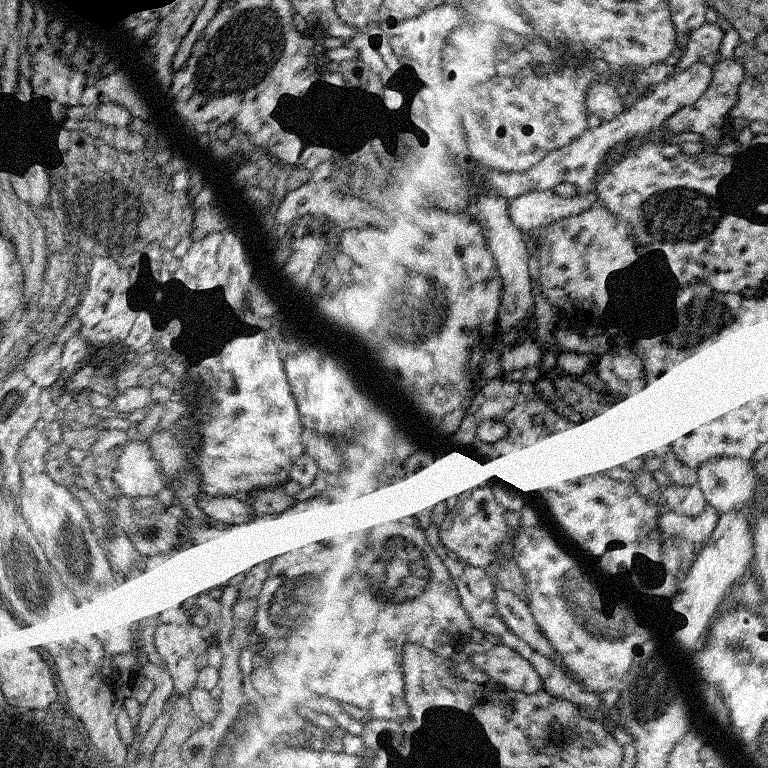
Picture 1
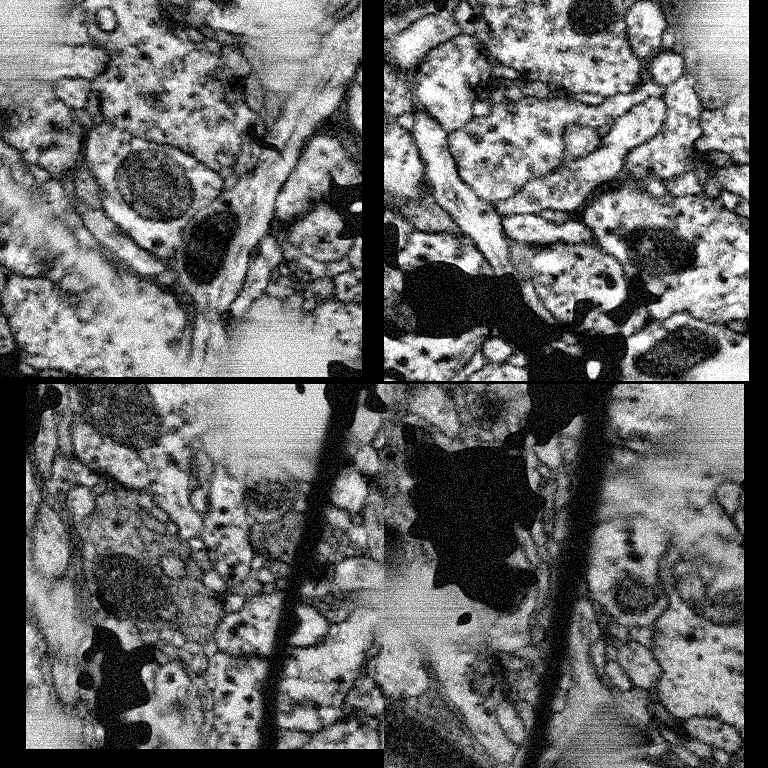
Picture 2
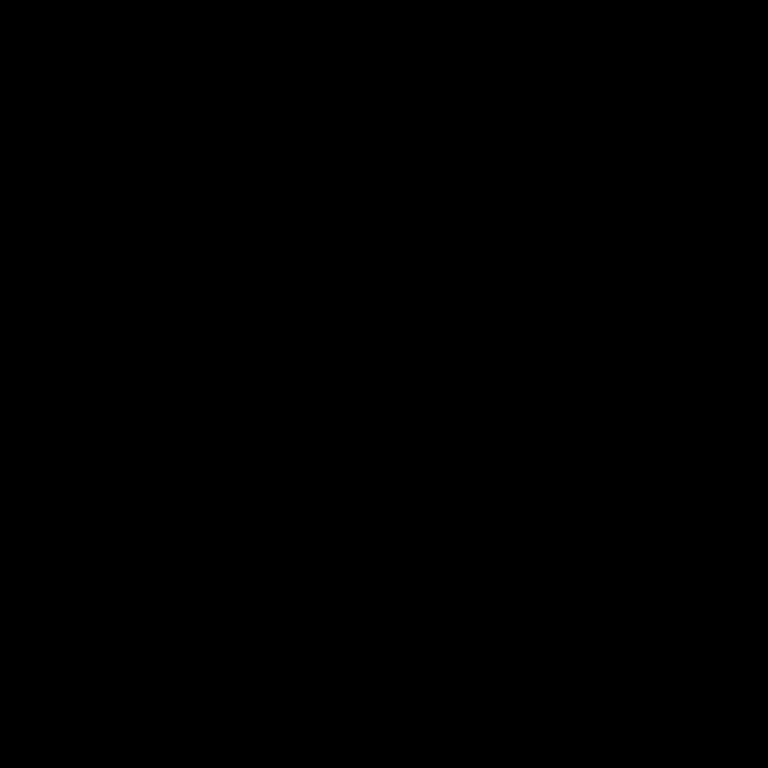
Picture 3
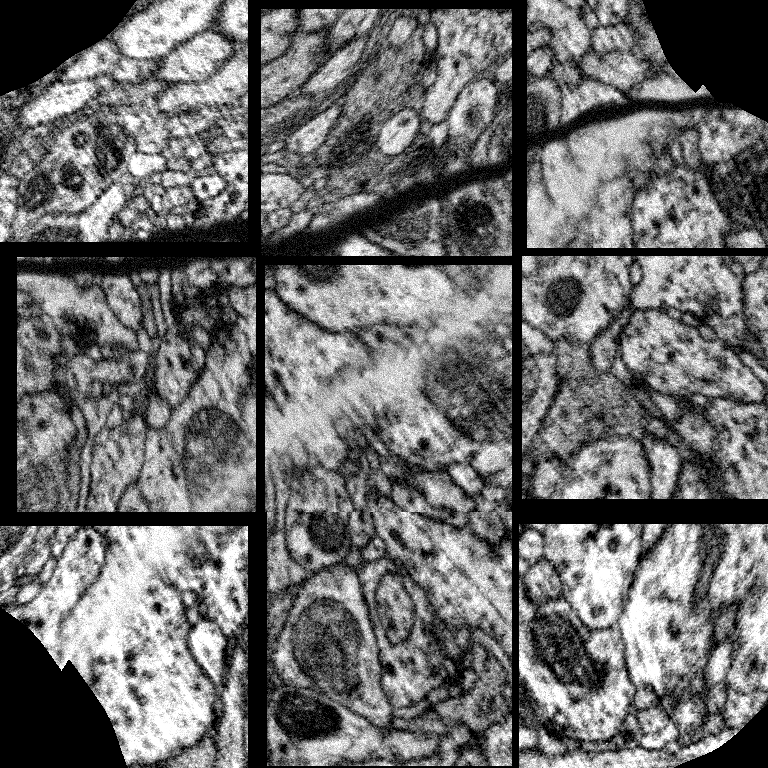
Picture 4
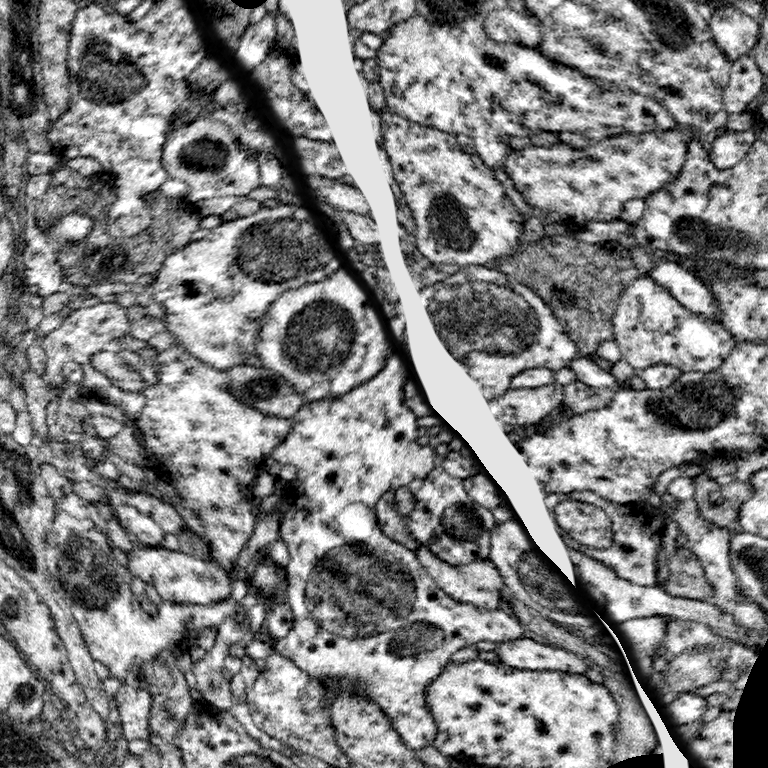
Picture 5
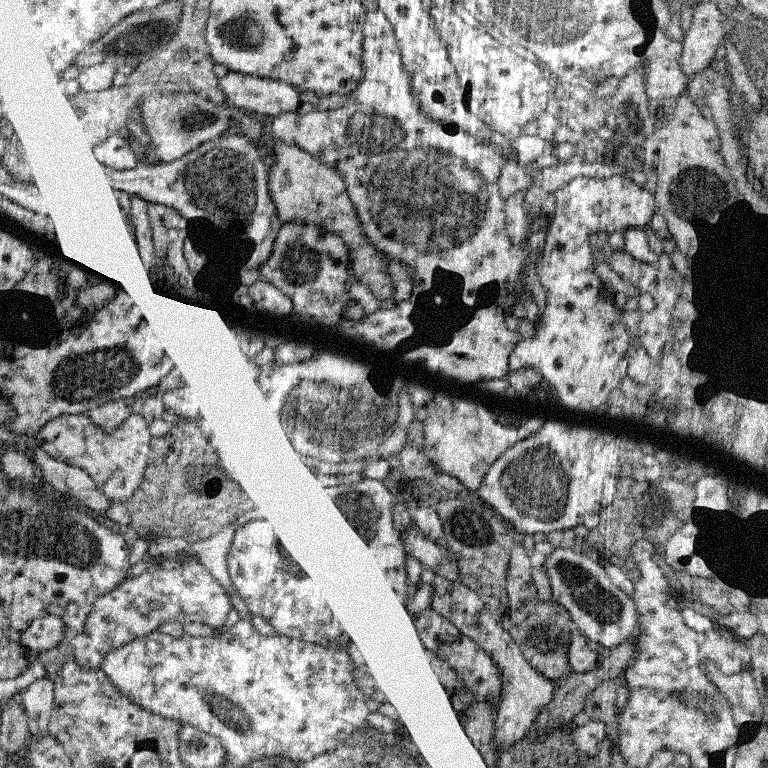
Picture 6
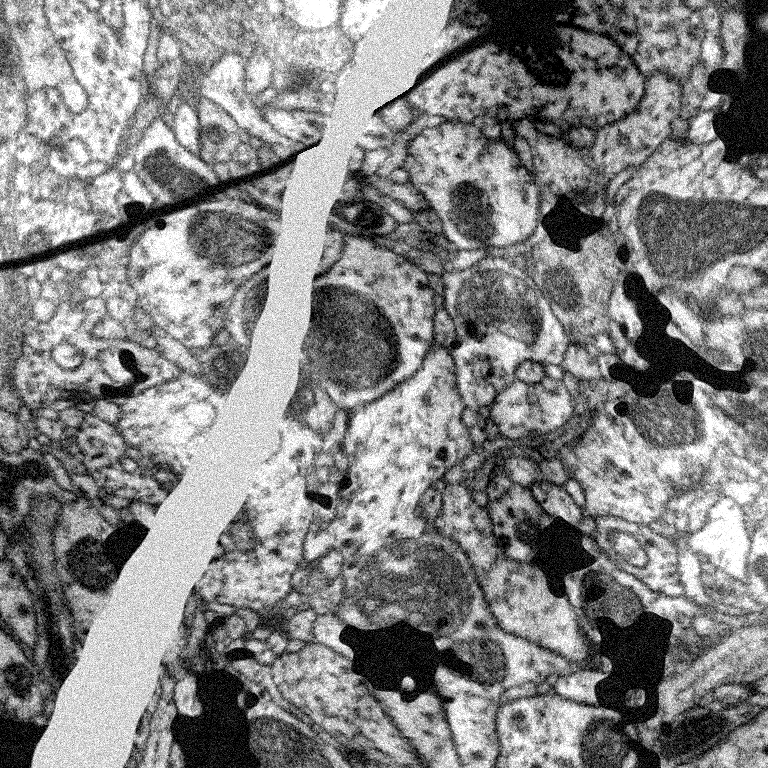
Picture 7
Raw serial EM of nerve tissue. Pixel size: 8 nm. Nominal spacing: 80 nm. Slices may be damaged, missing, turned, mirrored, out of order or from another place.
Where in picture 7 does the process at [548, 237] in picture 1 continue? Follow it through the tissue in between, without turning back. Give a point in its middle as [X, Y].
[626, 312]

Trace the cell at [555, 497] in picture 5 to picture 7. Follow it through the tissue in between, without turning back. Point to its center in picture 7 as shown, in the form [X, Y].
[661, 575]

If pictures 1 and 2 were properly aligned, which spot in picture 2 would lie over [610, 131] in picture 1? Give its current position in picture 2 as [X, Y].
[582, 163]

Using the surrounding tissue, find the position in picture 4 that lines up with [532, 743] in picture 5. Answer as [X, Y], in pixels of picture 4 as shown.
[122, 694]

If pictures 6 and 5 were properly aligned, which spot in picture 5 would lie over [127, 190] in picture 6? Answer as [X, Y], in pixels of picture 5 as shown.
[671, 597]

